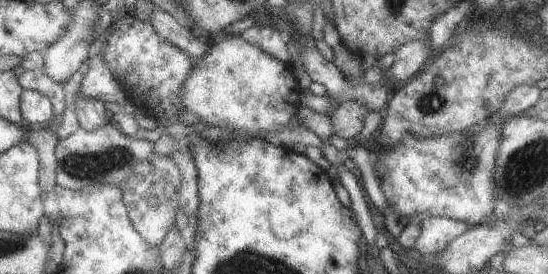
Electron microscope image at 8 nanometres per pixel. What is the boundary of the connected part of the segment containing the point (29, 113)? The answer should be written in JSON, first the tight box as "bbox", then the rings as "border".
{"bbox":[20,90,54,126],"border":[[[24,90],[20,96],[20,112],[26,126],[54,124],[54,106],[50,98],[40,92]]]}

